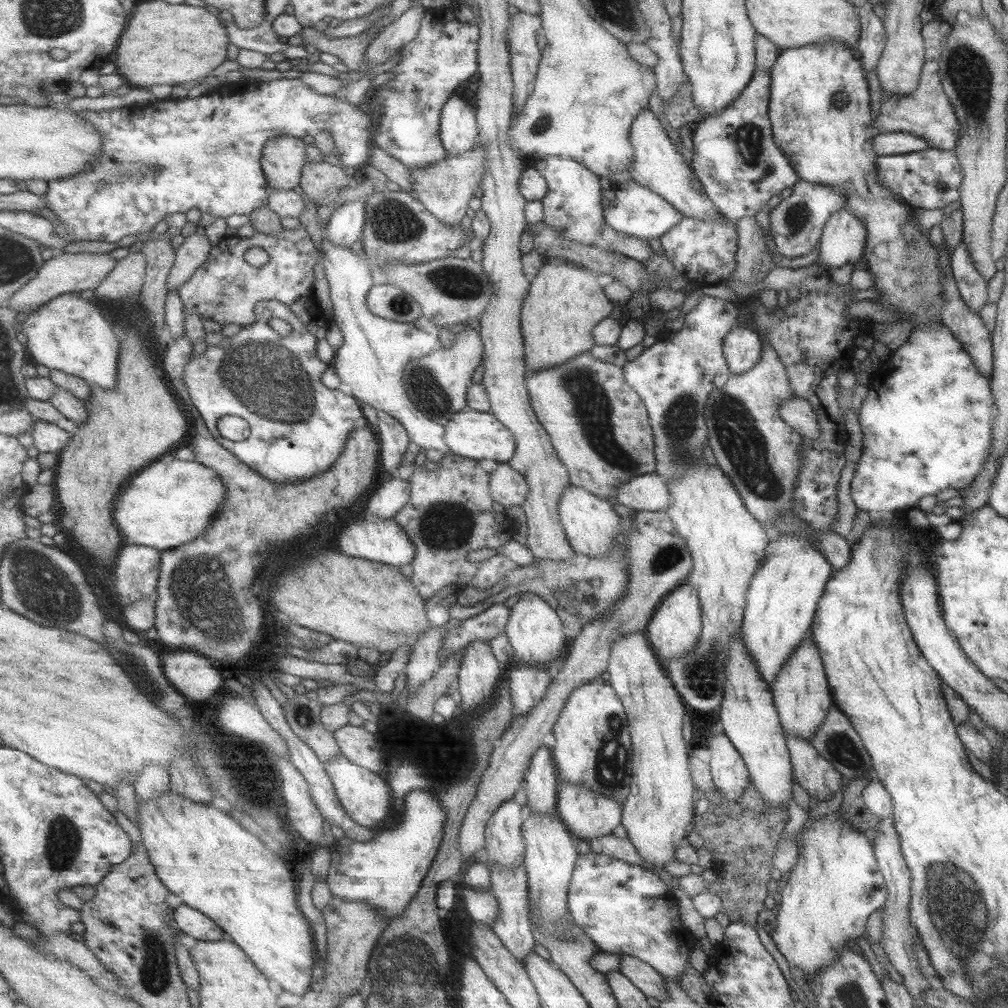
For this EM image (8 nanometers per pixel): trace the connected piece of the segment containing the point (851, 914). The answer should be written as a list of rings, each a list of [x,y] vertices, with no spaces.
[[[810,797],[810,806],[807,811],[809,814],[809,820],[806,820],[805,830],[803,830],[803,834],[801,834],[800,841],[802,842],[802,851],[800,851],[799,856],[797,857],[797,863],[794,865],[794,871],[790,875],[790,879],[786,881],[786,885],[782,889],[782,893],[780,896],[780,903],[777,904],[777,917],[776,917],[776,930],[771,934],[777,948],[784,955],[784,958],[789,962],[789,966],[796,966],[798,970],[804,972],[804,978],[810,985],[811,980],[825,967],[831,964],[831,962],[835,962],[837,959],[837,954],[839,954],[839,950],[844,947],[848,947],[848,942],[852,942],[852,940],[858,940],[860,936],[863,936],[865,930],[867,929],[867,920],[868,917],[876,912],[879,908],[883,906],[886,902],[888,892],[885,887],[885,880],[883,874],[880,872],[877,858],[875,857],[874,847],[872,847],[872,843],[864,832],[860,832],[856,830],[851,824],[845,822],[843,818],[840,817],[840,813],[838,810],[827,814],[826,816],[821,816],[821,818],[811,818],[811,810],[819,805],[822,801],[832,800],[832,797]]]

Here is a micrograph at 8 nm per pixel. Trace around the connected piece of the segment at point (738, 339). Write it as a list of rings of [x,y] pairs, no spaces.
[[[738,324],[724,337],[723,355],[730,374],[744,374],[752,370],[762,353],[762,335],[753,327]]]

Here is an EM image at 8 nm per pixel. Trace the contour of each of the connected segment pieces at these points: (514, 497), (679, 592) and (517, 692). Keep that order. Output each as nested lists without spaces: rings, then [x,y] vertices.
[[[500,463],[492,474],[492,492],[497,502],[507,508],[526,504],[532,487],[523,472],[510,463]]]
[[[690,584],[678,586],[676,590],[672,590],[668,596],[662,599],[647,624],[646,630],[647,639],[660,660],[667,663],[674,658],[684,658],[688,652],[692,652],[702,630],[701,620],[701,602],[696,590]]]
[[[518,666],[507,675],[509,677],[513,709],[516,718],[530,714],[544,700],[554,678],[547,668]]]

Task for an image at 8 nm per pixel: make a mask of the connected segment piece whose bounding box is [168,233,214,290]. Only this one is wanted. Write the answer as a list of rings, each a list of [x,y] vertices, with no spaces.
[[[195,233],[185,238],[178,248],[176,265],[170,273],[169,290],[181,290],[194,275],[210,260],[213,242],[208,234]]]

